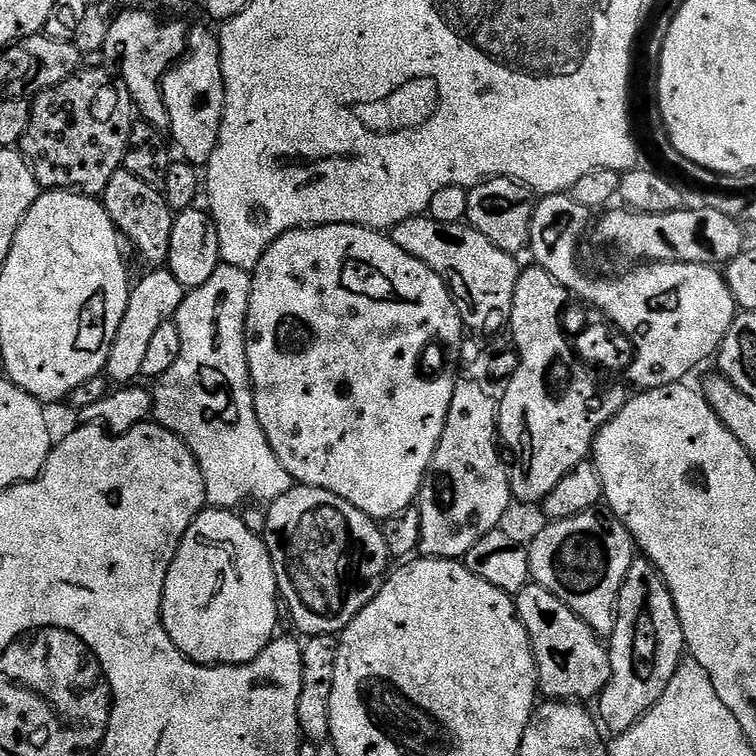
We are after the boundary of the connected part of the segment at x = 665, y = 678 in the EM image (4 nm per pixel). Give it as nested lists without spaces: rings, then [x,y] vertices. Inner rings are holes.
[[[636,558],[632,561],[616,599],[616,625],[606,647],[610,658],[610,680],[598,697],[598,720],[609,733],[629,732],[656,705],[658,698],[662,698],[670,678],[674,678],[681,660],[686,656],[684,631],[678,618],[678,610],[674,610],[672,596],[660,576],[660,571],[649,560]]]

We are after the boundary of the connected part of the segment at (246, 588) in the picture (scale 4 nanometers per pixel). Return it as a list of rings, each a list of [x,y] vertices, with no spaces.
[[[205,508],[183,535],[174,561],[167,568],[160,611],[163,625],[178,650],[195,664],[217,667],[251,663],[276,636],[280,599],[269,548],[238,515],[231,509]]]

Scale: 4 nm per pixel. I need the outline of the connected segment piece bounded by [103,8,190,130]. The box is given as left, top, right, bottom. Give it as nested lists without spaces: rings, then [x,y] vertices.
[[[130,8],[121,13],[108,25],[103,55],[120,67],[119,83],[129,91],[139,119],[150,122],[155,128],[167,129],[168,111],[162,81],[168,69],[188,52],[189,25],[180,20],[159,20],[155,11],[143,8]]]

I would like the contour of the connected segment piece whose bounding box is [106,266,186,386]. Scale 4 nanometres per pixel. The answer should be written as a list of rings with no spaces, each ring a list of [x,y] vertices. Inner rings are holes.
[[[157,267],[146,272],[137,284],[135,281],[131,285],[122,326],[118,326],[118,334],[114,334],[114,342],[110,346],[106,376],[116,386],[128,386],[141,379],[140,371],[148,344],[154,339],[158,326],[169,323],[175,317],[186,295],[186,289],[167,267]]]

